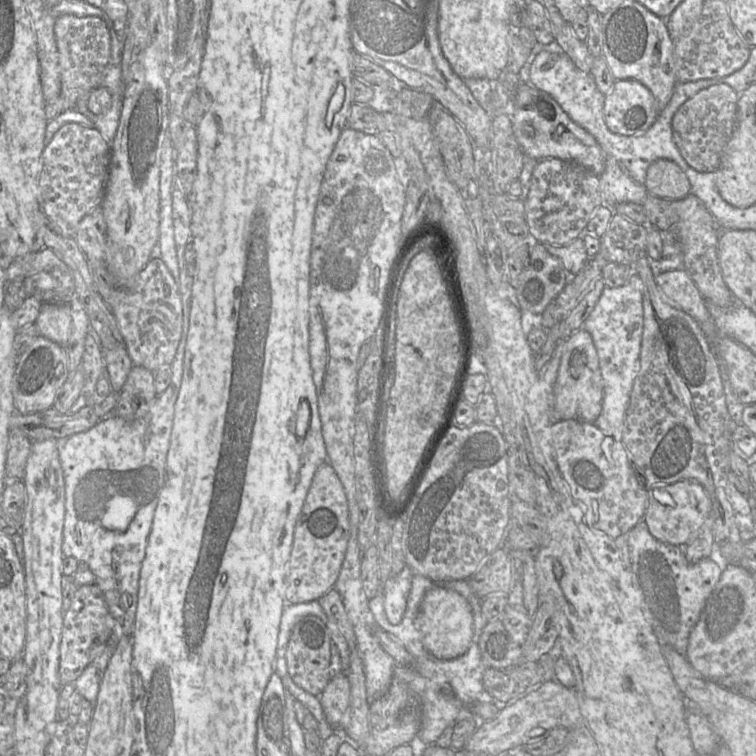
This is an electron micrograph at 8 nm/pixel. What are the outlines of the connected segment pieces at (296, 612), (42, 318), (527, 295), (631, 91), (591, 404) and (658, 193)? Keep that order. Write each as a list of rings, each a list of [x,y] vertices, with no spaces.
[[[318,601],[286,603],[280,620],[277,647],[288,646],[295,625],[307,615],[318,616],[325,623],[331,621]]]
[[[42,303],[35,324],[40,335],[64,347],[72,331],[69,304]]]
[[[534,243],[530,250],[528,265],[519,275],[519,286],[515,289],[517,306],[521,311],[531,312],[533,315],[541,315],[548,305],[564,289],[571,276],[565,270],[561,261],[551,255],[544,244]]]
[[[628,79],[617,80],[604,100],[604,121],[608,129],[618,135],[634,136],[645,133],[655,122],[661,111],[657,111],[656,100],[642,83]]]
[[[581,328],[566,340],[554,385],[553,419],[578,419],[594,423],[602,411],[604,386],[599,357],[591,334]]]
[[[660,158],[652,162],[646,174],[649,194],[663,199],[680,200],[691,191],[685,172],[672,160]]]

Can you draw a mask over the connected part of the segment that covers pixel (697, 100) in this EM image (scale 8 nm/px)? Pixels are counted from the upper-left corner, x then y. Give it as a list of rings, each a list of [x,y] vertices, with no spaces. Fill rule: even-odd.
[[[727,84],[700,90],[675,113],[673,140],[685,161],[699,172],[715,172],[736,126],[739,94]]]

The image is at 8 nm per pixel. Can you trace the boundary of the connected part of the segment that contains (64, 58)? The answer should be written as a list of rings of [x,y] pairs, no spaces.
[[[61,15],[54,24],[54,37],[58,50],[61,90],[55,102],[45,103],[48,121],[66,110],[74,109],[80,97],[100,87],[111,53],[109,30],[106,23],[97,16]]]

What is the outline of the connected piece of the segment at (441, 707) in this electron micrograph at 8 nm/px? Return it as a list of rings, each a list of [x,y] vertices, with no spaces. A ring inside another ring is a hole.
[[[414,574],[412,578],[406,610],[402,620],[398,624],[394,625],[388,621],[384,610],[384,597],[381,593],[369,599],[369,608],[374,615],[377,626],[395,635],[413,657],[412,667],[395,665],[394,675],[395,677],[403,679],[420,700],[421,728],[418,736],[426,745],[436,743],[438,738],[444,736],[446,732],[448,732],[448,729],[450,729],[463,714],[473,714],[470,708],[466,706],[470,706],[478,701],[493,700],[485,691],[483,685],[483,674],[487,665],[484,663],[481,655],[479,638],[488,621],[482,614],[481,602],[482,599],[476,596],[471,590],[468,579],[432,580],[420,574]],[[435,585],[458,592],[467,599],[472,608],[473,637],[471,644],[464,654],[450,660],[438,659],[430,654],[423,646],[419,632],[415,627],[415,618],[418,614],[423,596],[428,589]]]

